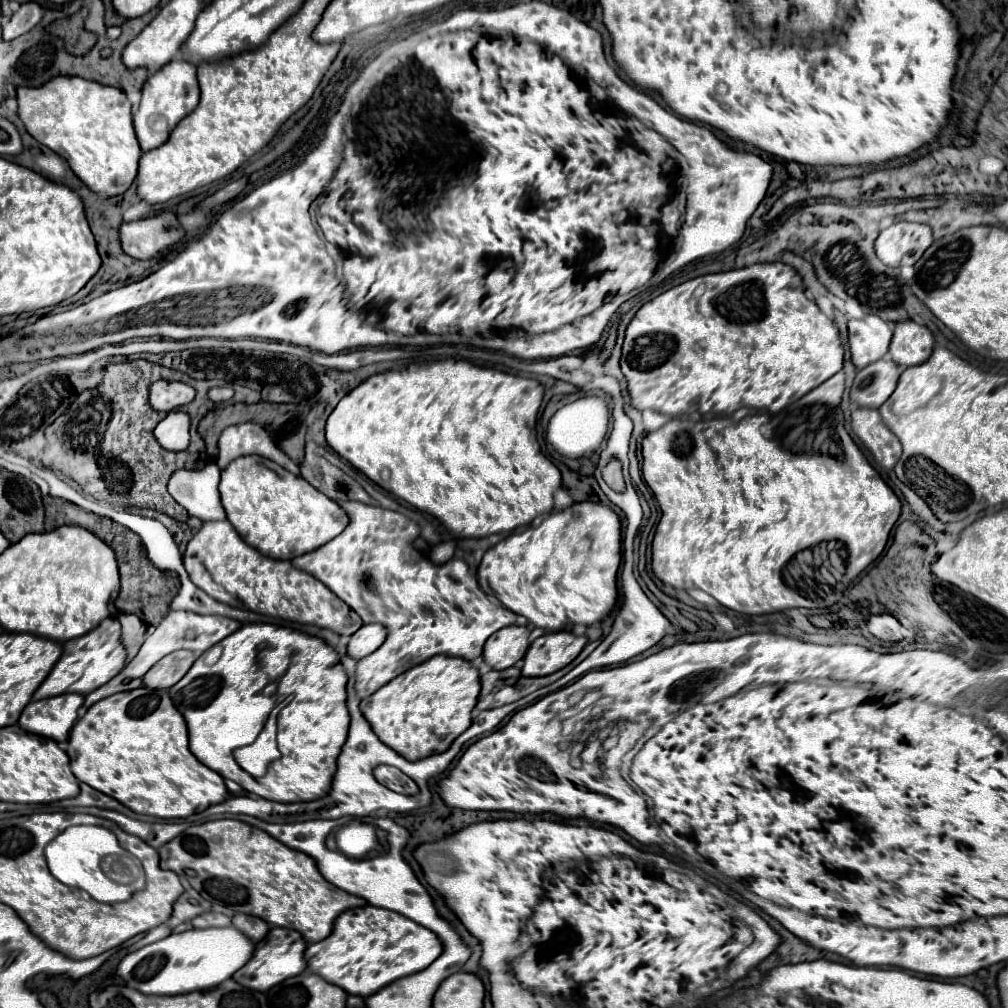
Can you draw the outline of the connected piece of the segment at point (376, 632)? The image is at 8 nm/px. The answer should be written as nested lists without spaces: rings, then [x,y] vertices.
[[[367,624],[361,626],[349,640],[349,656],[355,660],[361,660],[363,656],[369,656],[371,652],[375,652],[383,642],[385,642],[387,630],[381,624]]]

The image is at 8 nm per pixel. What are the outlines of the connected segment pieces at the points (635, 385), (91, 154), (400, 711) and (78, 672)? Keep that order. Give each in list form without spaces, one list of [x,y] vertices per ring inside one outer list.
[[[759,262],[759,264],[751,264],[751,266],[745,266],[745,268],[739,268],[739,270],[729,270],[729,272],[719,272],[719,274],[707,274],[707,276],[699,276],[699,278],[693,278],[693,280],[687,280],[687,282],[683,282],[683,284],[679,284],[679,286],[675,286],[675,288],[671,288],[671,290],[667,290],[667,292],[663,292],[663,294],[661,294],[661,296],[657,296],[657,298],[653,298],[653,300],[651,300],[651,302],[647,302],[647,304],[643,304],[643,306],[641,306],[641,310],[639,310],[639,312],[637,312],[637,314],[635,314],[635,318],[633,318],[633,320],[631,320],[631,324],[629,324],[629,326],[627,326],[627,336],[625,336],[625,344],[623,344],[623,356],[621,356],[621,370],[623,370],[623,374],[625,374],[625,378],[627,378],[627,384],[629,384],[629,394],[631,394],[631,400],[633,400],[633,406],[635,406],[635,408],[637,408],[637,410],[643,410],[643,411],[641,411],[641,413],[642,413],[642,422],[643,422],[643,412],[645,412],[645,410],[647,410],[647,408],[651,408],[651,410],[653,410],[653,412],[661,412],[661,414],[665,414],[665,416],[681,416],[681,414],[691,414],[691,412],[699,412],[699,414],[707,414],[707,412],[727,412],[727,414],[731,414],[731,412],[735,412],[735,410],[739,410],[739,408],[753,408],[753,410],[767,410],[767,412],[769,412],[769,414],[777,414],[777,412],[781,412],[781,410],[783,410],[783,408],[787,408],[787,406],[789,406],[789,404],[793,404],[793,402],[797,402],[797,400],[799,400],[799,398],[803,398],[803,396],[805,396],[805,394],[807,394],[807,392],[811,392],[811,390],[815,390],[815,388],[817,388],[817,386],[819,386],[819,384],[823,384],[823,382],[825,382],[825,380],[829,380],[829,378],[831,378],[831,376],[835,376],[835,374],[837,374],[837,372],[839,372],[839,370],[841,370],[841,368],[843,368],[843,354],[845,354],[845,350],[843,350],[843,344],[841,344],[841,334],[839,334],[839,328],[837,328],[837,324],[835,324],[835,322],[833,322],[833,320],[831,320],[831,318],[827,318],[827,316],[825,316],[825,314],[823,314],[823,312],[821,312],[821,310],[819,310],[819,306],[817,306],[817,304],[815,304],[815,302],[813,302],[813,300],[809,300],[809,298],[807,298],[807,296],[805,296],[805,286],[803,286],[803,278],[801,278],[801,274],[799,274],[799,272],[797,272],[797,270],[795,270],[795,268],[793,268],[793,266],[789,266],[789,264],[783,264],[783,262]]]
[[[53,78],[43,86],[17,88],[19,118],[27,132],[59,154],[79,180],[105,196],[123,194],[137,176],[141,148],[133,130],[131,102],[115,86],[103,86],[83,78]]]
[[[441,654],[417,664],[369,698],[363,698],[361,712],[381,742],[415,762],[447,750],[451,742],[471,726],[471,710],[477,704],[479,688],[477,668],[467,660]]]
[[[105,618],[95,630],[63,644],[61,658],[57,660],[45,682],[41,682],[41,686],[35,690],[33,700],[51,698],[65,692],[77,692],[87,696],[89,692],[109,682],[113,676],[117,676],[125,668],[125,658],[125,646],[121,644],[121,622],[117,618]]]

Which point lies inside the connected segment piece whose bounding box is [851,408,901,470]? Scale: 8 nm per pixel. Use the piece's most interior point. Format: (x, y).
(867, 424)

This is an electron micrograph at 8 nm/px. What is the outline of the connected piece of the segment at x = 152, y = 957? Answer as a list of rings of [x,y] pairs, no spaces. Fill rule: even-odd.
[[[233,926],[205,930],[193,928],[181,934],[171,934],[159,942],[127,954],[119,962],[117,974],[129,988],[135,988],[143,994],[173,996],[195,990],[209,990],[231,978],[233,972],[237,972],[251,958],[253,946],[255,944]]]

